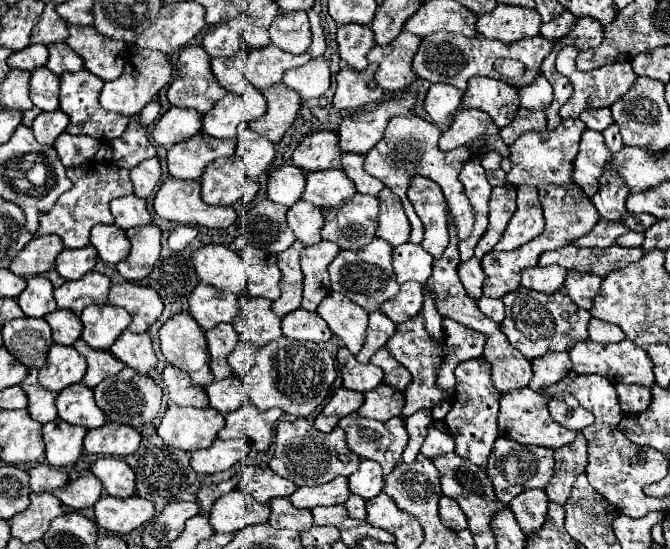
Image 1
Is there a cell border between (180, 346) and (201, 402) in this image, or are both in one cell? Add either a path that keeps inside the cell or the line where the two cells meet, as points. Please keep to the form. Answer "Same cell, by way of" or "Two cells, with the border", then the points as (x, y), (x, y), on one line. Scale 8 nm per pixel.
Two cells, with the border (167, 363), (176, 366), (183, 372), (187, 372), (195, 384), (205, 387)

